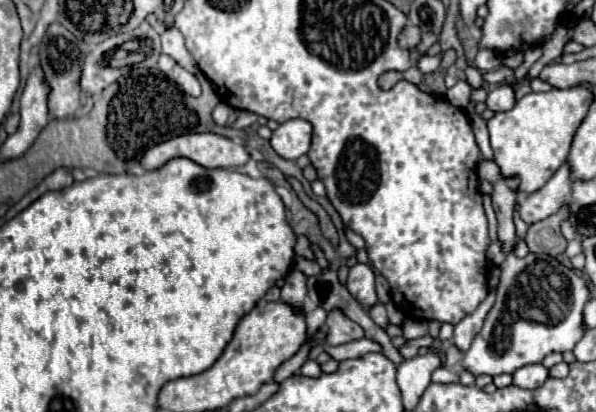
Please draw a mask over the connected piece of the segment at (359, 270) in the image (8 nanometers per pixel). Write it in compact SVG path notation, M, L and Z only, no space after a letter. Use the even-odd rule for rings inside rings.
M355 264L349 270L349 280L347 288L353 294L353 298L363 306L371 308L379 302L377 292L375 292L375 280L373 280L373 270L365 264Z

